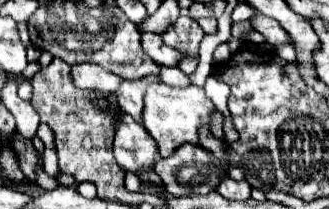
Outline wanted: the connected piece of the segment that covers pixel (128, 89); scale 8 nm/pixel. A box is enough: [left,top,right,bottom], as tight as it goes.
[115,77,157,123]

